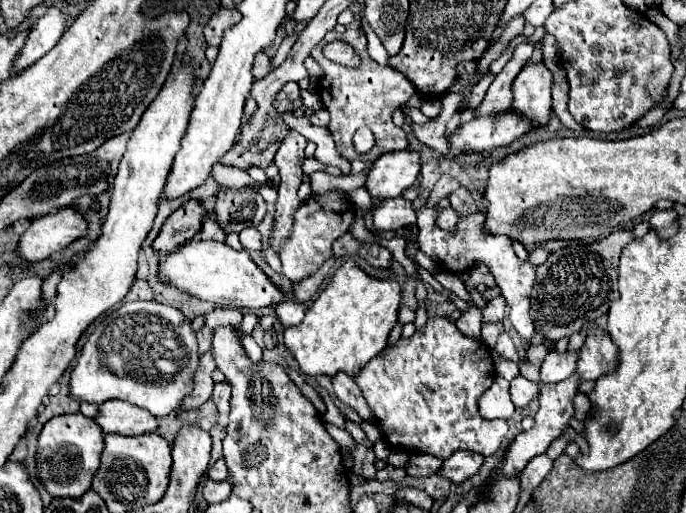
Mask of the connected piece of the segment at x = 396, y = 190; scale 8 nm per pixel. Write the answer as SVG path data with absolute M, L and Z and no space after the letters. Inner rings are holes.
M392 151L374 161L365 187L372 197L388 199L398 197L402 191L410 189L420 173L420 157L416 151Z

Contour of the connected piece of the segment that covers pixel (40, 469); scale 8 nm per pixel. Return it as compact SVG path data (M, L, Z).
M82 413L58 415L46 421L38 435L36 451L36 475L42 487L52 497L78 497L90 489L90 479L100 465L100 453L104 447L104 433L98 423Z

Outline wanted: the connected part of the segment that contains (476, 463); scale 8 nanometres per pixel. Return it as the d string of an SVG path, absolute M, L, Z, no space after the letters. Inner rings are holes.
M456 451L448 459L442 461L442 467L436 471L442 479L448 479L450 483L464 483L472 475L478 473L480 465L484 463L484 457L472 451Z

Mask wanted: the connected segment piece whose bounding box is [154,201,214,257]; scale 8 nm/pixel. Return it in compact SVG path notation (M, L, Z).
M188 201L180 209L176 209L162 225L160 235L154 239L154 249L158 251L158 255L164 257L184 241L192 239L208 217L214 217L214 213L208 213L200 201Z

